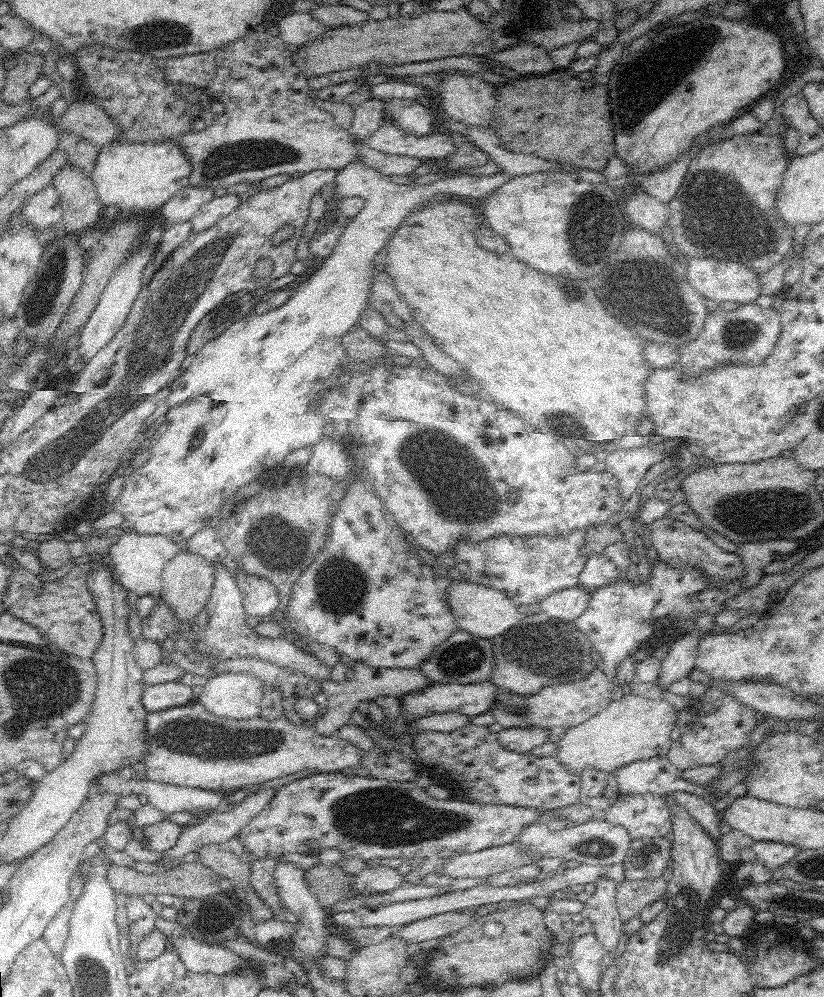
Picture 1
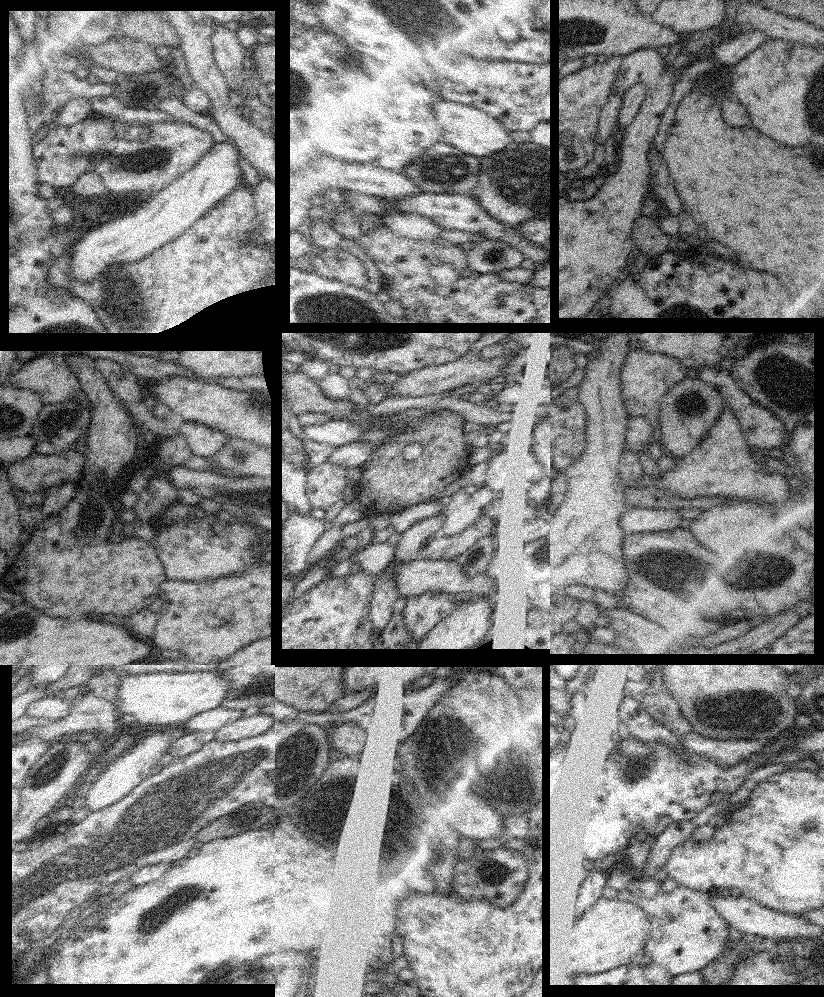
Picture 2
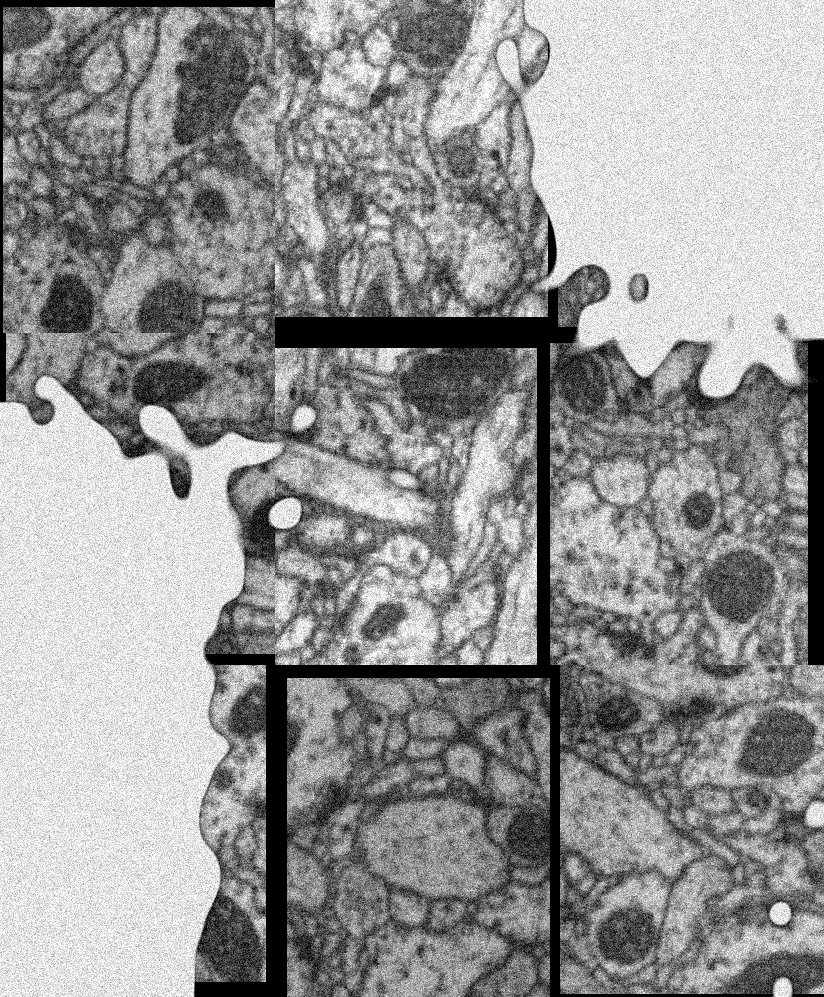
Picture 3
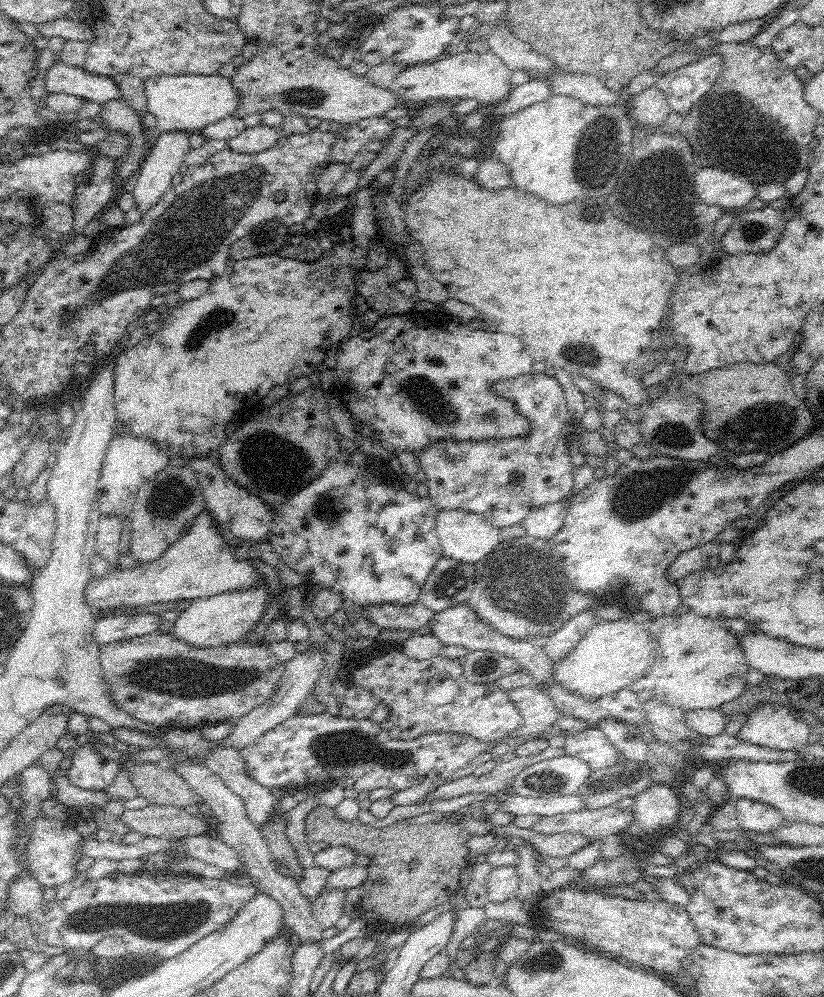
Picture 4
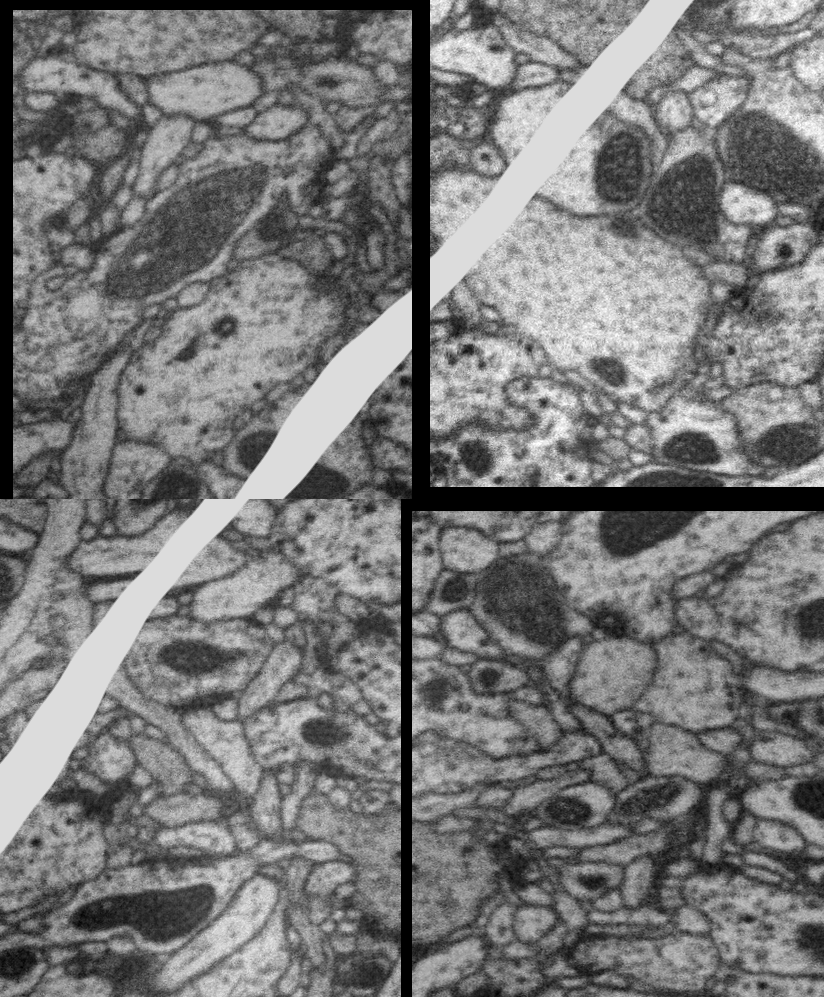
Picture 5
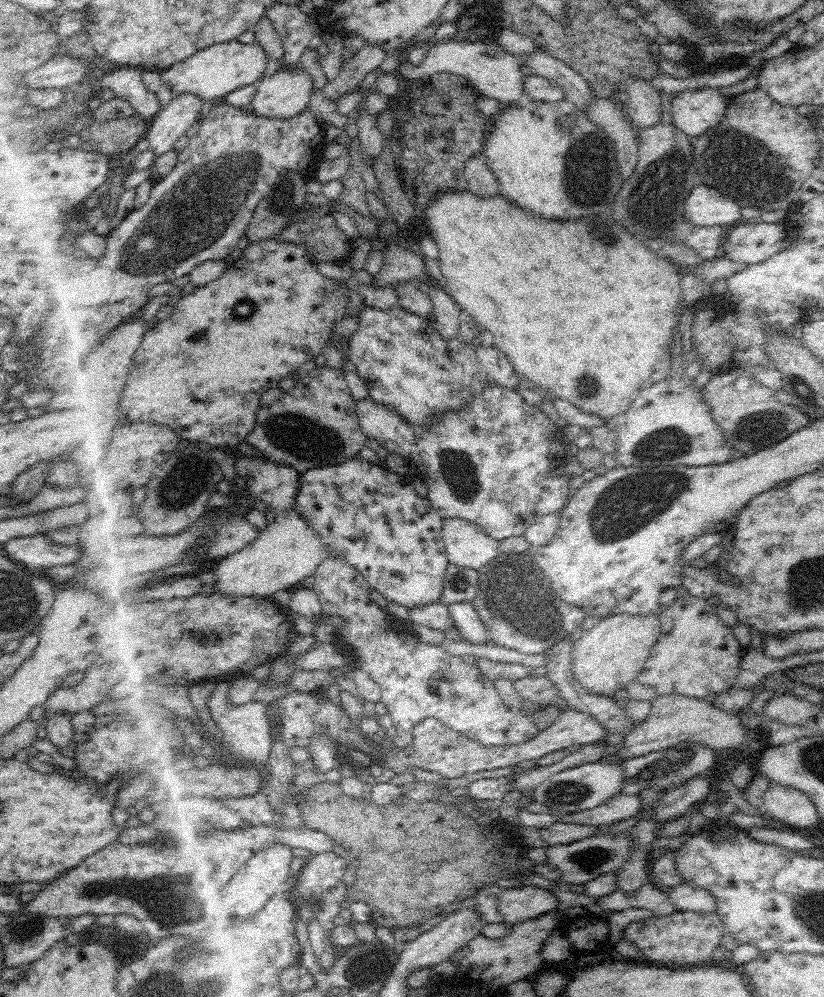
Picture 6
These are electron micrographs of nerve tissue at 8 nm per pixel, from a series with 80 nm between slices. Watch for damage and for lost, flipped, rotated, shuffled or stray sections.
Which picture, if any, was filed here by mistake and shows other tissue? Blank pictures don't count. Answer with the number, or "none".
3

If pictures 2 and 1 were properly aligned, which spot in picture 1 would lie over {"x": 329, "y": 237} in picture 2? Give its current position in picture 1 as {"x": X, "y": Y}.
{"x": 368, "y": 741}

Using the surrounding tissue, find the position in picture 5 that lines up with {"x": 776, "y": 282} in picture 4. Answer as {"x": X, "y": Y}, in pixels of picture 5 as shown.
{"x": 803, "y": 306}

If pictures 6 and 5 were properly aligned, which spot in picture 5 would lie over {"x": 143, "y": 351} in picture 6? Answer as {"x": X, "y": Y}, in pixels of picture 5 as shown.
{"x": 135, "y": 370}

